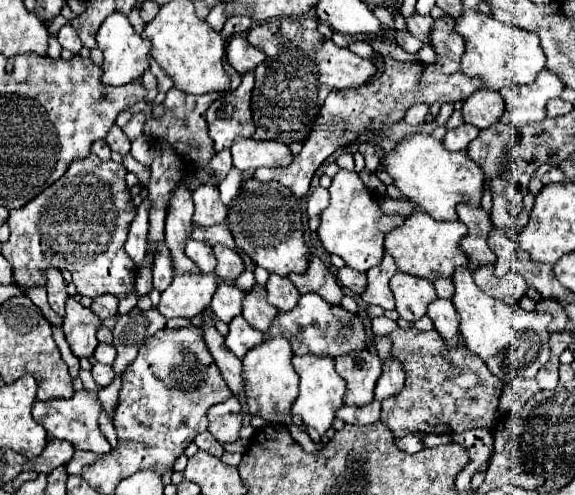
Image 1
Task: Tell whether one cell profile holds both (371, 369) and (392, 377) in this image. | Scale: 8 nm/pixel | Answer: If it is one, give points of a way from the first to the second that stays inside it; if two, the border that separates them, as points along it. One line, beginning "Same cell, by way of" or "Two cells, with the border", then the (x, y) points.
Two cells, with the border (374, 400), (374, 391), (377, 382), (383, 373), (383, 362)

